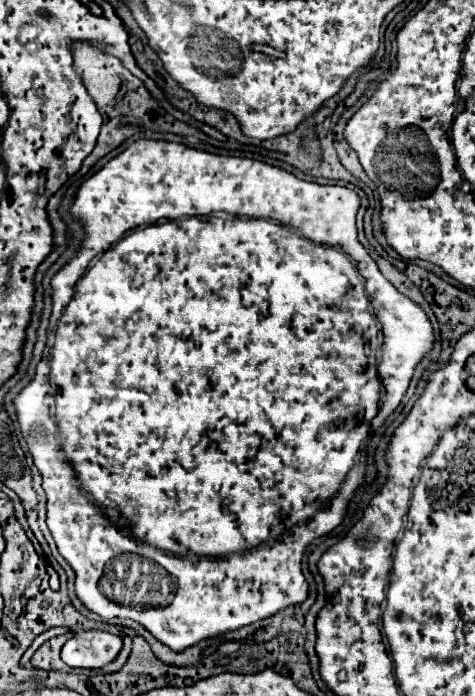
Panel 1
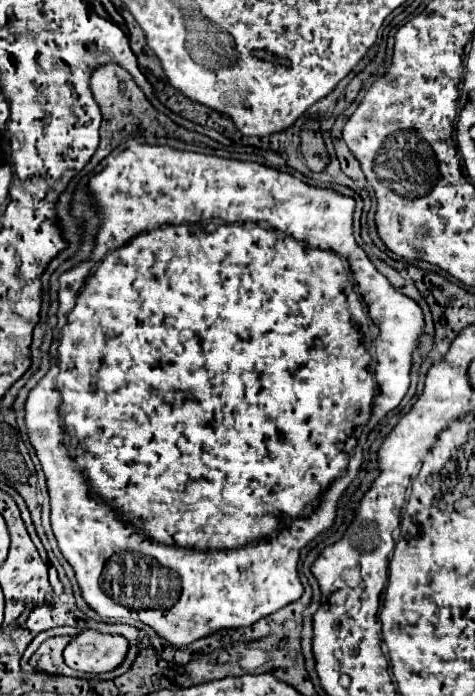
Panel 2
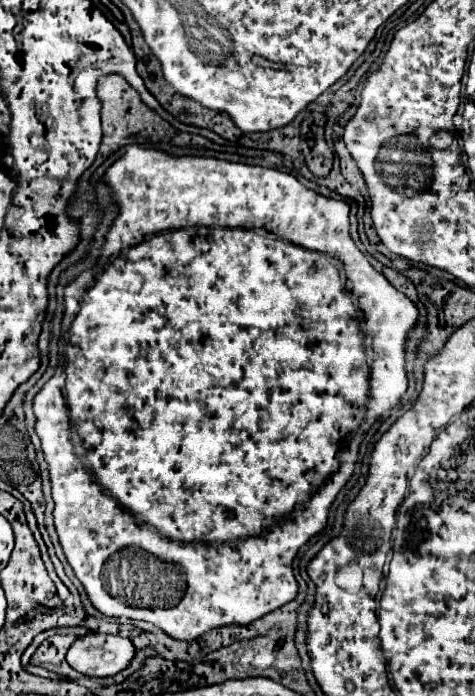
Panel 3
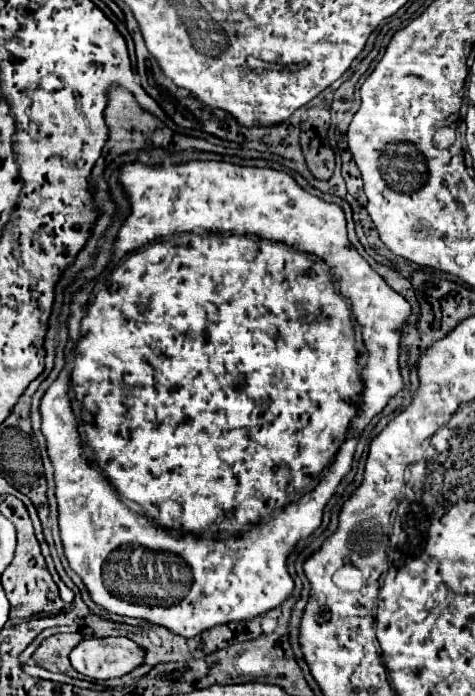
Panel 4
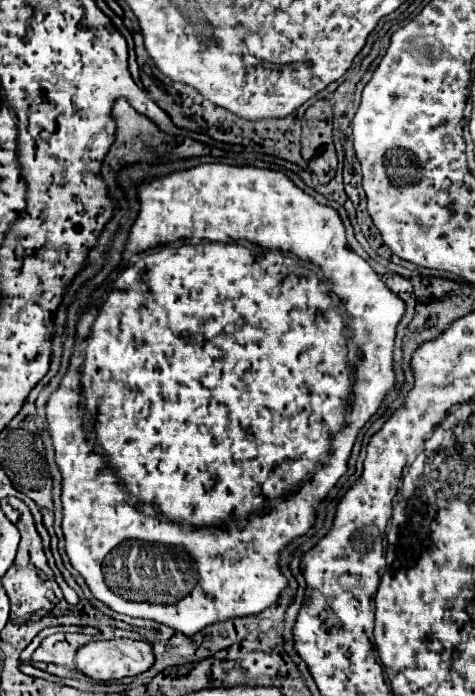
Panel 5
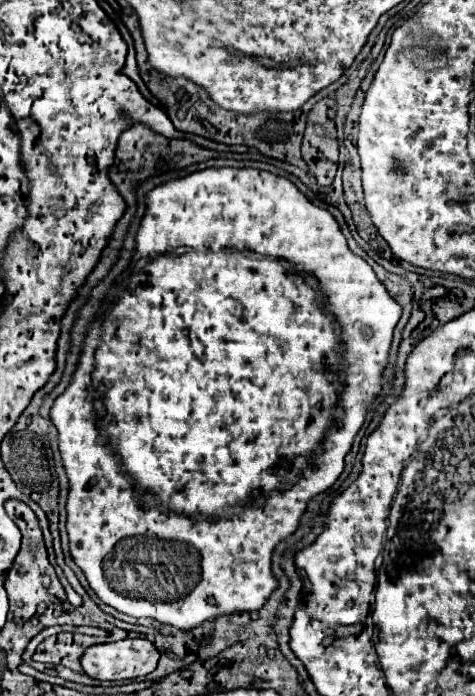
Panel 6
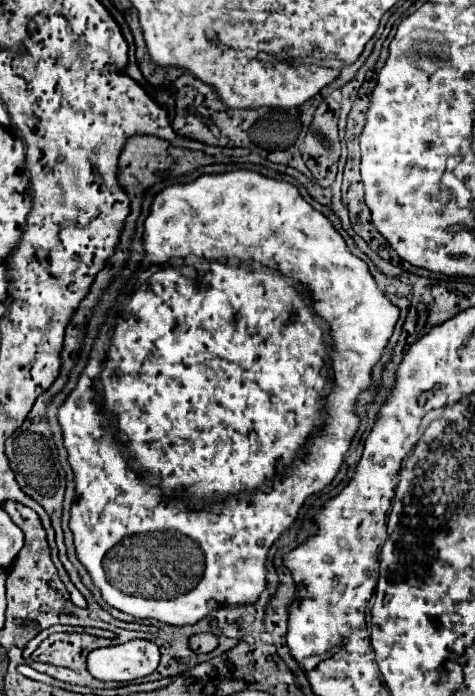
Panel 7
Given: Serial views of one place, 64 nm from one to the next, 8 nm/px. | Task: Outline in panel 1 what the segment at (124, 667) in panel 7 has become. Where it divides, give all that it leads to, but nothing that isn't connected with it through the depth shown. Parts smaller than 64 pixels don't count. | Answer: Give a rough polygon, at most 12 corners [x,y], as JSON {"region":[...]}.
{"region":[[86,630],[62,648],[72,668],[102,668],[116,660],[122,636]]}

